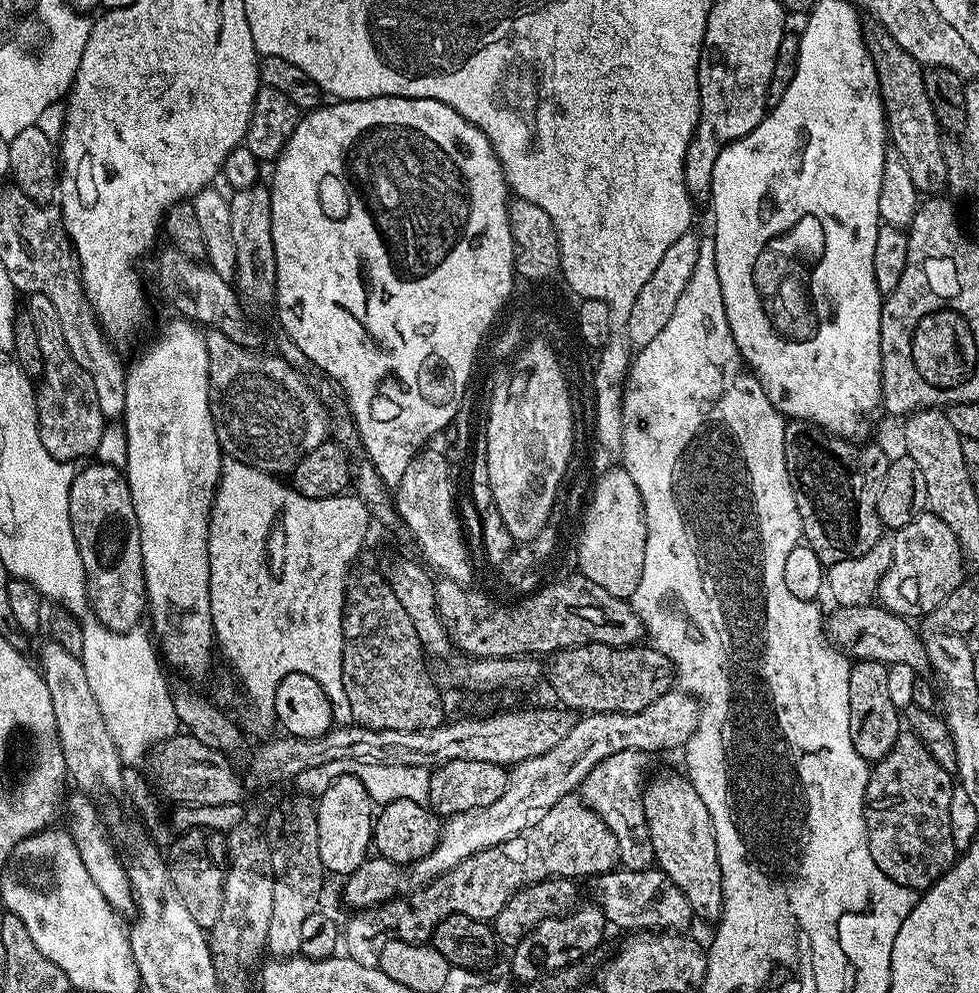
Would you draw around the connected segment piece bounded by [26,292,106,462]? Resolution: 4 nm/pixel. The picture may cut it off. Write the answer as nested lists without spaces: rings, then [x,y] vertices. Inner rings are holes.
[[[37,292],[27,297],[26,315],[34,322],[38,334],[38,346],[44,355],[44,375],[36,394],[36,409],[40,415],[40,437],[55,460],[77,462],[88,456],[100,444],[104,436],[106,418],[98,406],[98,394],[94,394],[94,382],[70,354],[58,318],[54,302]]]

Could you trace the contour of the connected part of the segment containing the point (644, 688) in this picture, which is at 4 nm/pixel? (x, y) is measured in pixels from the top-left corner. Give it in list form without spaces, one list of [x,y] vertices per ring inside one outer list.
[[[583,644],[577,648],[563,648],[551,657],[552,665],[547,665],[546,680],[552,683],[561,705],[579,710],[584,714],[593,712],[621,712],[634,714],[646,710],[652,702],[662,698],[674,684],[674,669],[670,658],[666,658],[658,649],[651,646],[633,646],[630,648],[611,648],[605,644]]]

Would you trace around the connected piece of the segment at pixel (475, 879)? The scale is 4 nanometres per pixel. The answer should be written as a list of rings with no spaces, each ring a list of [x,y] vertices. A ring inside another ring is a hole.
[[[573,794],[559,800],[550,814],[530,826],[530,830],[522,830],[522,834],[466,858],[437,880],[423,885],[409,904],[403,898],[396,898],[371,910],[357,911],[356,917],[346,924],[346,952],[354,962],[374,968],[380,963],[386,942],[416,942],[431,937],[436,923],[450,914],[466,914],[492,922],[511,896],[524,887],[552,877],[596,878],[619,864],[618,838],[614,838],[610,826],[606,826],[591,806]]]

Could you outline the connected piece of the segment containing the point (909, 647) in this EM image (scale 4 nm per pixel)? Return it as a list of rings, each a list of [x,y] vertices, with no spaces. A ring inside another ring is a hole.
[[[875,603],[849,608],[837,607],[833,616],[826,620],[826,632],[841,652],[856,660],[873,660],[883,664],[901,664],[920,670],[927,665],[928,644],[920,641],[921,633],[911,628],[903,616],[895,616],[883,606]]]

